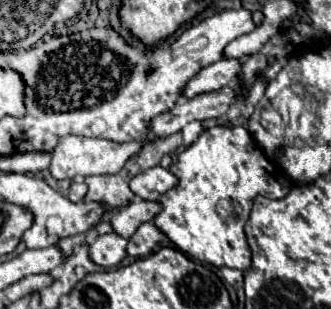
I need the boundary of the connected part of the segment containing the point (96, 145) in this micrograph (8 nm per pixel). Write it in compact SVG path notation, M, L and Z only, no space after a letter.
M66 135L58 141L58 145L52 151L50 173L54 179L74 179L74 177L88 177L88 175L118 173L124 167L124 161L128 161L128 157L134 157L140 151L140 145L142 143L134 143L134 141L128 145L120 145L114 141L104 141L104 139Z

